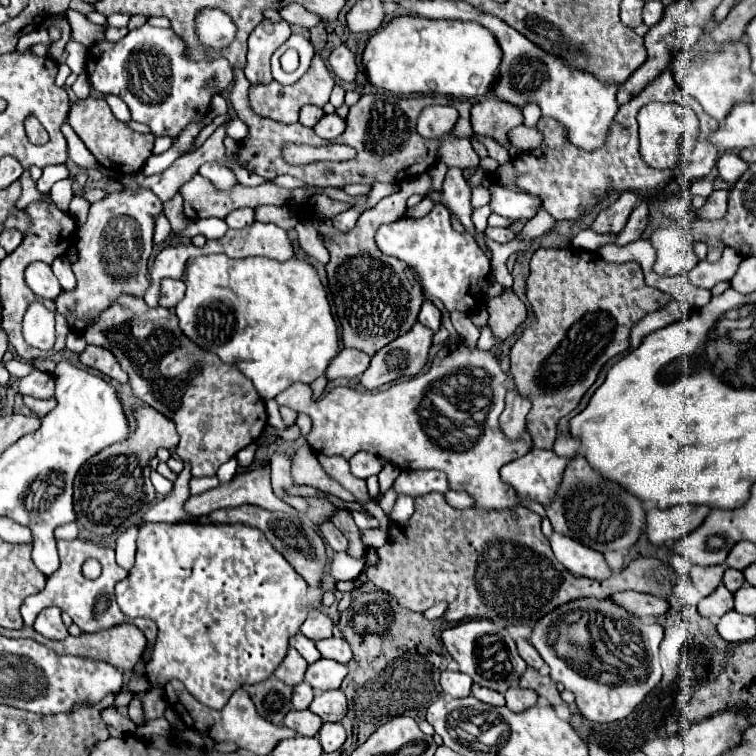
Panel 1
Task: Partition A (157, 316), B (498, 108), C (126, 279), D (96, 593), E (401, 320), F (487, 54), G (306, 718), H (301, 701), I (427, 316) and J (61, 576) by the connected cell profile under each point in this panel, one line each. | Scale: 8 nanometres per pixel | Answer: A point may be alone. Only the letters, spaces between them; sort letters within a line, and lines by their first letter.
A
B
C
D J
E
F
G
H
I

